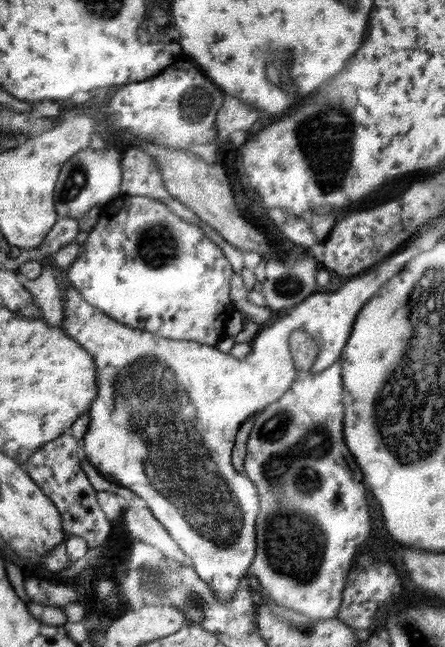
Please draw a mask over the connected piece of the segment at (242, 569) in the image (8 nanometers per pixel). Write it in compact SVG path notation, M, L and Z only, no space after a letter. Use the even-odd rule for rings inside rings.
M402 260L380 262L368 274L348 280L340 290L330 294L311 294L284 318L260 328L252 341L253 350L242 360L220 352L215 346L194 341L174 341L162 338L160 334L120 324L88 304L71 285L64 269L58 268L54 262L52 268L54 275L59 271L64 273L63 296L66 306L61 327L90 354L96 365L97 395L88 410L90 422L83 436L83 456L108 482L135 492L147 502L154 518L160 521L184 554L189 556L197 575L210 585L214 599L226 604L236 594L255 557L255 522L260 512L257 486L245 473L236 472L230 464L230 454L240 426L248 417L276 402L294 384L297 372L288 347L290 333L300 328L317 340L319 353L310 367L311 372L318 373L332 366L347 345L360 308L382 284L402 272ZM216 462L222 462L222 470L216 466Z

